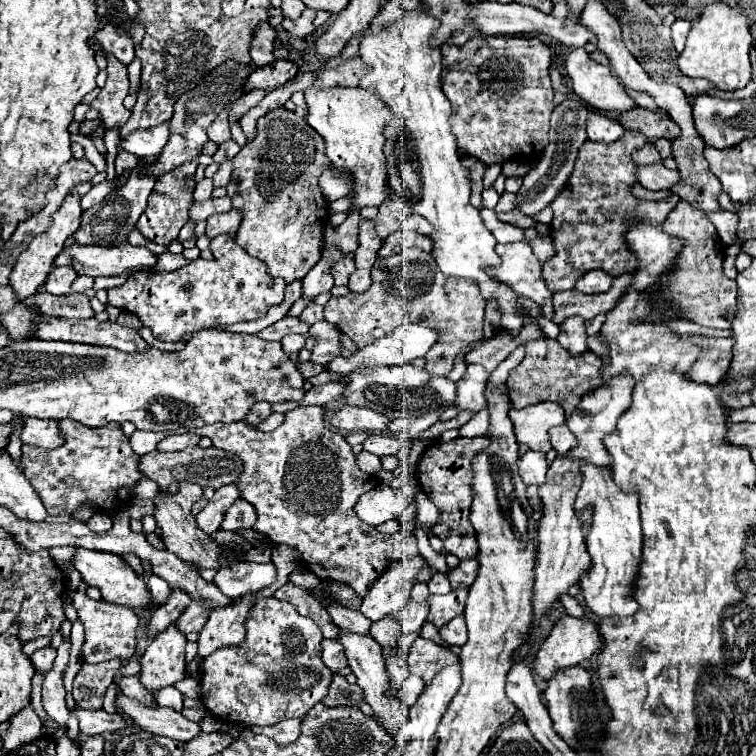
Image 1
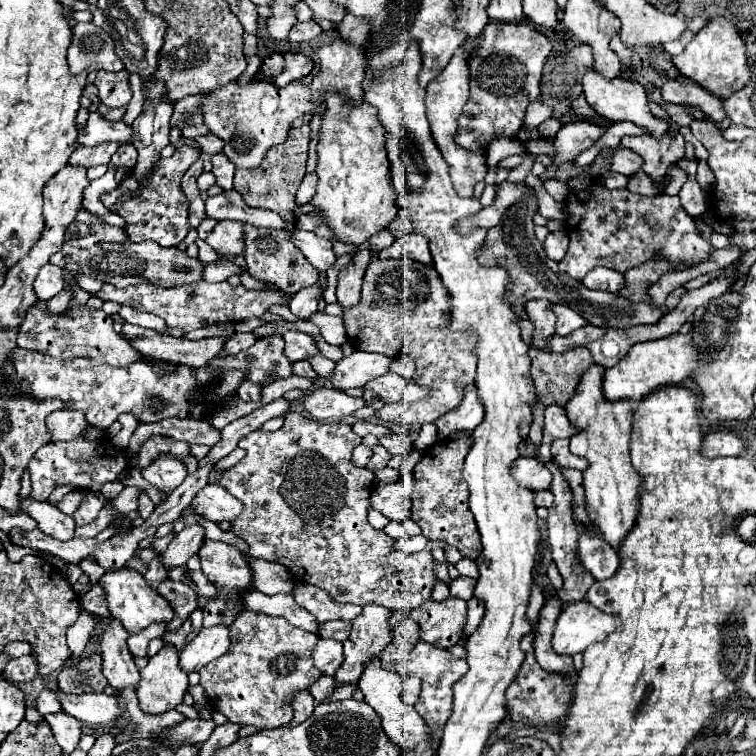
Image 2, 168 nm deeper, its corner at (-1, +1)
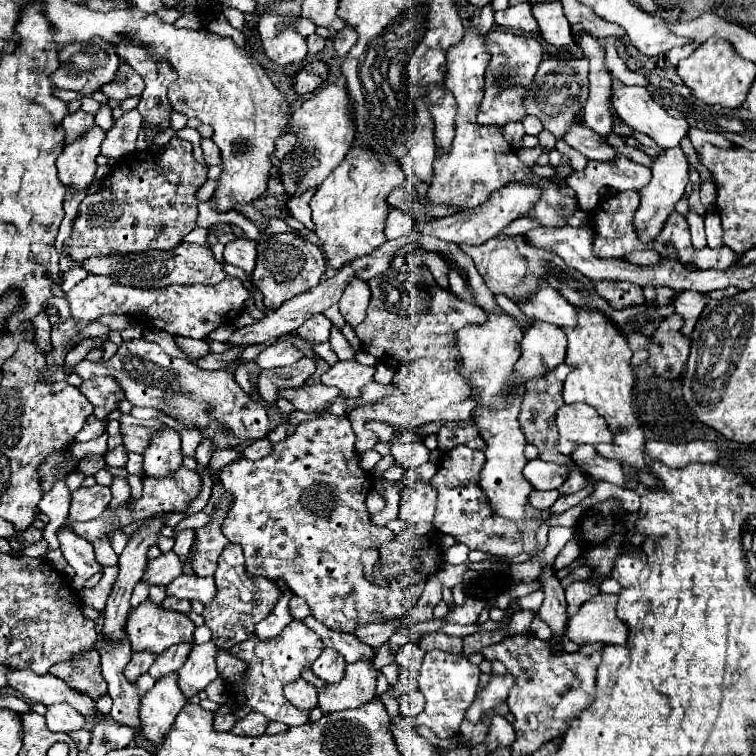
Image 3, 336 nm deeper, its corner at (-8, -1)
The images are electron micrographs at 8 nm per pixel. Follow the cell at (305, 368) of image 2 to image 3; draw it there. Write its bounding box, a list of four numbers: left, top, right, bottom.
[259,357,315,403]

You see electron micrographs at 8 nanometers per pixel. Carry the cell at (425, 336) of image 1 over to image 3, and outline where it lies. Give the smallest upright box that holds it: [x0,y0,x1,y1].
[321,359,375,399]

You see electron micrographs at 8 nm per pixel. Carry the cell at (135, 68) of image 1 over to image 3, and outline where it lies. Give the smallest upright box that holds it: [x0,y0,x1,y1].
[101,109,141,159]

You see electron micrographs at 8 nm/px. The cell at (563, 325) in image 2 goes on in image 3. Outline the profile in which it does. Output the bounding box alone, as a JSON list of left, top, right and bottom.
[519,289,577,327]

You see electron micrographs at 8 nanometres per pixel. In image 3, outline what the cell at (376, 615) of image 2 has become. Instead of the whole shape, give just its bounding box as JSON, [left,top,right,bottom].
[319,657,377,713]

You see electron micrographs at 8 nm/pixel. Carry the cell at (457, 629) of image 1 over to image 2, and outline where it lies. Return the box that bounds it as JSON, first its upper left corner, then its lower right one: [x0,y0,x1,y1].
[464,599,482,635]

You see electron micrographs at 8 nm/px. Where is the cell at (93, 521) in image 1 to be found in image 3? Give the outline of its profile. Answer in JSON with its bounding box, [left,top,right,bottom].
[69,485,111,523]

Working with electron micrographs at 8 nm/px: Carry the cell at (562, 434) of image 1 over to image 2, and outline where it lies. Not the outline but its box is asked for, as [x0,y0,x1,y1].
[552,439,588,471]

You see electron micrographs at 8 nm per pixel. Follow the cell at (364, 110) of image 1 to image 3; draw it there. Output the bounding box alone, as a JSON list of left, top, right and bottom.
[311,145,405,267]

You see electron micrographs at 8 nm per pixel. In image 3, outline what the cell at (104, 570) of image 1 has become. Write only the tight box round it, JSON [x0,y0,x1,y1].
[125,599,195,655]

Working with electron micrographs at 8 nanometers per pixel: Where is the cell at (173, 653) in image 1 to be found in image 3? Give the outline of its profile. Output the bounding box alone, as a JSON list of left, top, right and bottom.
[141,671,187,747]

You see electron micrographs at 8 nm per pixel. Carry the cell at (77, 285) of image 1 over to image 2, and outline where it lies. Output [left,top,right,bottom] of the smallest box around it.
[47,290,73,314]

